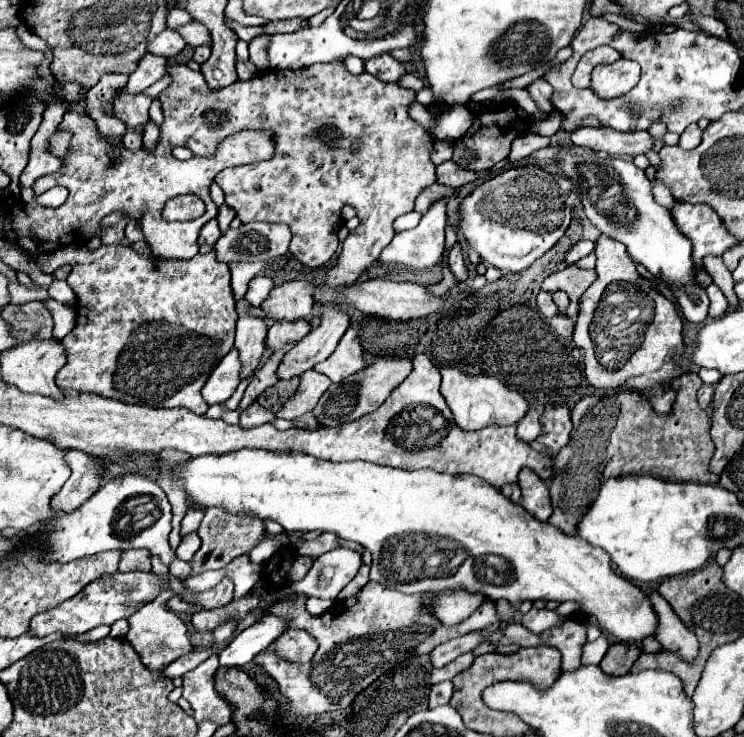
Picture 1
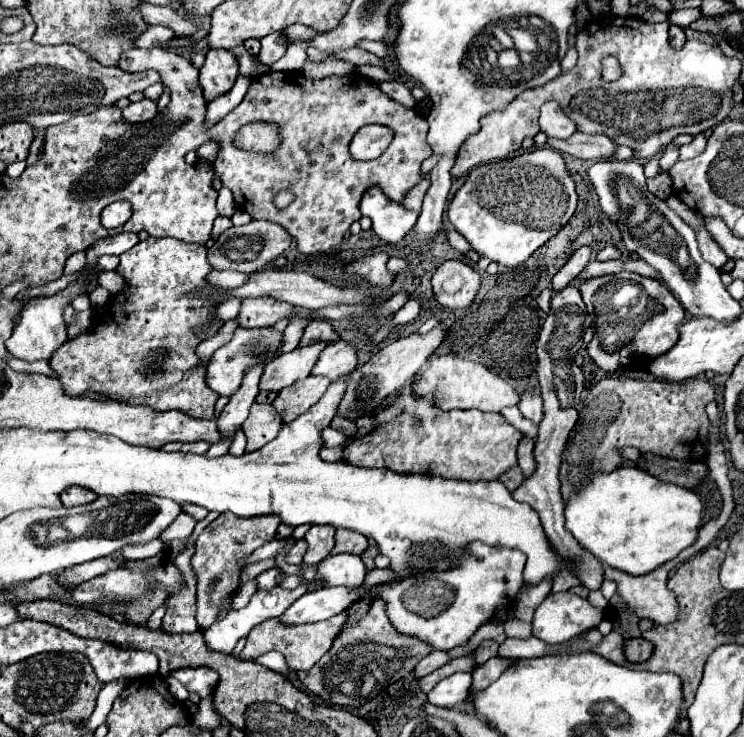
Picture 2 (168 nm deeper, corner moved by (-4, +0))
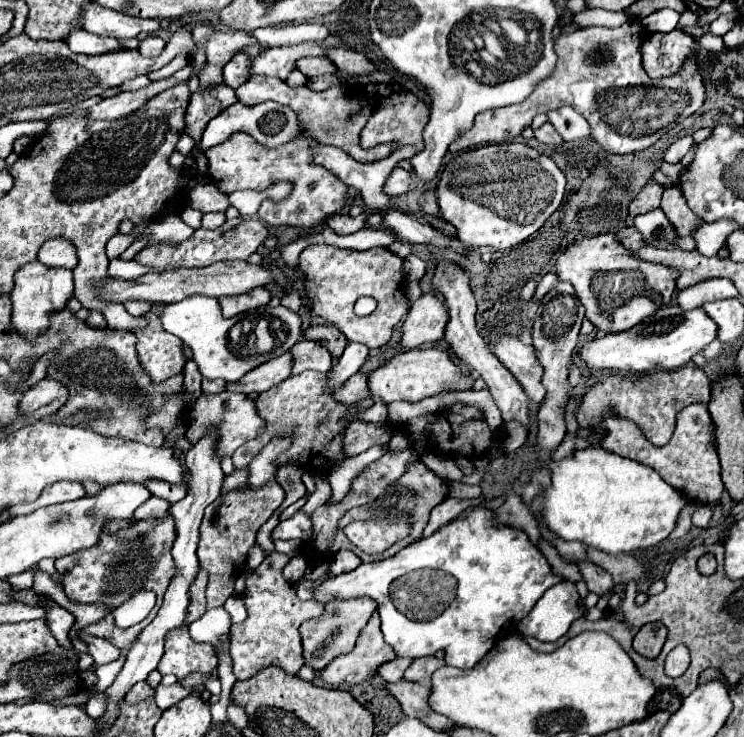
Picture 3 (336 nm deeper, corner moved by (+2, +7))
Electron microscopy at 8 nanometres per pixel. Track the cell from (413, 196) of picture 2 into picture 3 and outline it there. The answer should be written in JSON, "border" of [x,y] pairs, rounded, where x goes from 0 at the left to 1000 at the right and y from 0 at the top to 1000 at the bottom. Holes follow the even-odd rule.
{"border":[[[532,227],[522,237],[522,246],[516,248],[516,262],[524,262],[527,267],[543,265],[548,259],[548,251],[551,251],[551,235],[543,232],[540,227]]]}

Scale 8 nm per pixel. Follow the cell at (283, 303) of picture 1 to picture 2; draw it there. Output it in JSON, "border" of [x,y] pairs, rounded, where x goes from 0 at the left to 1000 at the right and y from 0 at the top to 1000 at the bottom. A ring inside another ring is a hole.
{"border":[[[349,402],[349,404],[331,404],[325,410],[320,437],[328,445],[363,445],[374,434],[379,431],[390,434],[398,426],[401,426],[401,418],[379,407],[363,407],[363,402]]]}

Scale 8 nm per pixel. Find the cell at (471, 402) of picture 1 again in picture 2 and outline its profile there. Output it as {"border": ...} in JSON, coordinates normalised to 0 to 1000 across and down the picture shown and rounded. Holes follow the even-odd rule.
{"border":[[[586,483],[578,488],[575,497],[570,497],[559,507],[559,524],[556,532],[562,537],[570,537],[575,532],[583,532],[586,551],[594,556],[648,556],[648,559],[672,559],[675,554],[694,551],[699,545],[699,535],[677,518],[672,510],[661,507],[653,497],[634,491],[634,488],[621,488],[621,486],[608,486],[608,483]]]}

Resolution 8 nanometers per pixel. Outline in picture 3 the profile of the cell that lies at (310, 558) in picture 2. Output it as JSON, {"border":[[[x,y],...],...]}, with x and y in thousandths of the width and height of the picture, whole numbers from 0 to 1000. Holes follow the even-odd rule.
{"border":[[[503,604],[495,612],[478,617],[478,620],[468,620],[457,634],[452,634],[444,645],[441,653],[446,658],[446,682],[454,682],[465,674],[465,669],[470,666],[470,655],[473,650],[489,636],[495,634],[500,626],[511,623],[516,615],[522,612],[519,604]]]}

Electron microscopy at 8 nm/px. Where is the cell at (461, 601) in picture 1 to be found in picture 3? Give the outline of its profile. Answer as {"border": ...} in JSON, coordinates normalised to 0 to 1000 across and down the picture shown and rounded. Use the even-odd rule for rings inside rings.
{"border":[[[640,688],[626,701],[613,704],[613,707],[591,715],[583,726],[570,729],[570,731],[548,739],[546,745],[540,745],[530,756],[516,758],[516,761],[505,761],[505,764],[487,764],[481,772],[476,772],[470,777],[444,783],[441,788],[422,796],[419,802],[422,802],[422,813],[430,818],[441,818],[444,810],[470,813],[470,810],[495,807],[495,810],[508,815],[508,832],[513,837],[516,867],[522,875],[527,875],[527,881],[538,891],[559,894],[567,889],[583,889],[586,883],[597,883],[602,902],[616,905],[616,908],[632,908],[667,875],[667,870],[672,870],[680,862],[680,851],[683,851],[683,859],[688,859],[694,845],[715,829],[715,824],[731,807],[731,802],[755,791],[755,788],[758,786],[753,780],[742,777],[739,764],[734,761],[728,748],[710,731],[710,726],[704,720],[672,712],[672,710],[667,710],[661,691]],[[570,769],[573,772],[591,772],[591,775],[613,783],[613,788],[616,788],[613,813],[599,824],[599,829],[589,832],[589,837],[581,837],[575,843],[554,843],[543,832],[538,832],[532,826],[532,821],[527,818],[524,791],[530,786],[556,775],[556,772],[570,772]]]}

